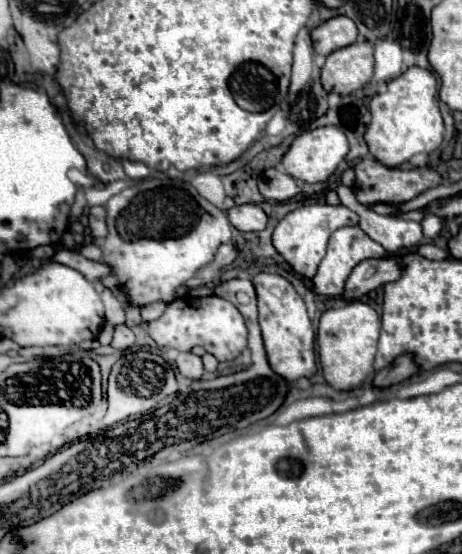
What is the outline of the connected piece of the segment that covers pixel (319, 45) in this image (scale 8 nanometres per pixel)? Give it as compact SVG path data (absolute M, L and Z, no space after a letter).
M336 16L312 30L312 42L316 54L328 56L330 52L354 44L358 38L356 24L346 16Z

